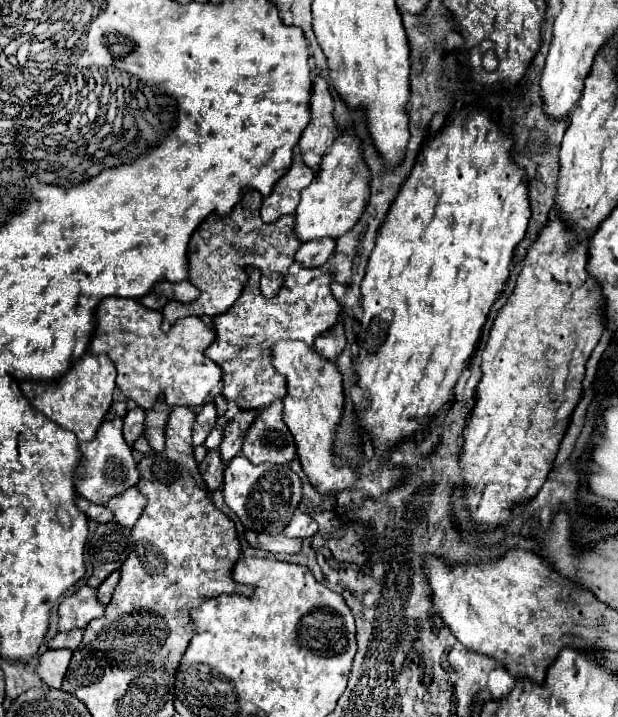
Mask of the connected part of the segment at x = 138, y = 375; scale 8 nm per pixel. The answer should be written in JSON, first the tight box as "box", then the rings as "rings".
{"box":[90,297,224,409],"rings":[[[106,297],[98,305],[96,319],[98,319],[98,327],[96,327],[96,333],[94,333],[92,343],[90,343],[90,353],[94,353],[94,355],[104,353],[114,361],[116,371],[118,371],[116,385],[120,387],[120,391],[126,397],[134,399],[138,403],[138,407],[152,409],[152,405],[158,401],[160,395],[164,395],[168,405],[200,407],[206,401],[206,397],[220,385],[224,371],[212,359],[208,359],[204,355],[206,347],[216,339],[216,331],[212,327],[208,327],[200,317],[188,315],[188,319],[178,321],[168,333],[164,333],[160,329],[160,323],[162,323],[162,313],[160,311],[146,309],[136,299]]]}

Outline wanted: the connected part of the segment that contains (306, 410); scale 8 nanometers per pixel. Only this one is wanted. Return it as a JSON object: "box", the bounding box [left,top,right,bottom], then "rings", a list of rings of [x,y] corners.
{"box":[272,341,360,495],"rings":[[[278,341],[272,351],[276,371],[286,375],[288,381],[288,393],[284,397],[284,423],[294,435],[298,459],[312,487],[322,495],[334,495],[356,485],[360,473],[350,465],[338,467],[332,451],[334,435],[344,415],[344,389],[340,371],[332,361],[320,357],[302,341]]]}

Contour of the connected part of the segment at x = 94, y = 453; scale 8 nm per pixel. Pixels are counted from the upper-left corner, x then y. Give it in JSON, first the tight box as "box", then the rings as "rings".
{"box":[74,417,140,505],"rings":[[[114,417],[112,421],[104,421],[100,425],[94,441],[80,443],[80,451],[84,455],[84,461],[78,467],[80,471],[76,473],[74,481],[76,481],[76,491],[92,503],[106,505],[110,501],[110,497],[124,493],[126,489],[136,485],[140,479],[140,473],[136,469],[136,461],[132,457],[132,447],[126,443],[126,439],[122,435],[122,427],[124,427],[124,419]]]}

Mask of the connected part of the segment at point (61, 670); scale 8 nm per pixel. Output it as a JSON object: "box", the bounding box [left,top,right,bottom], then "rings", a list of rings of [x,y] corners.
{"box":[38,649,72,689],"rings":[[[50,649],[40,657],[38,675],[48,687],[54,687],[54,689],[62,687],[62,679],[68,669],[70,657],[72,657],[72,651],[68,649]]]}

